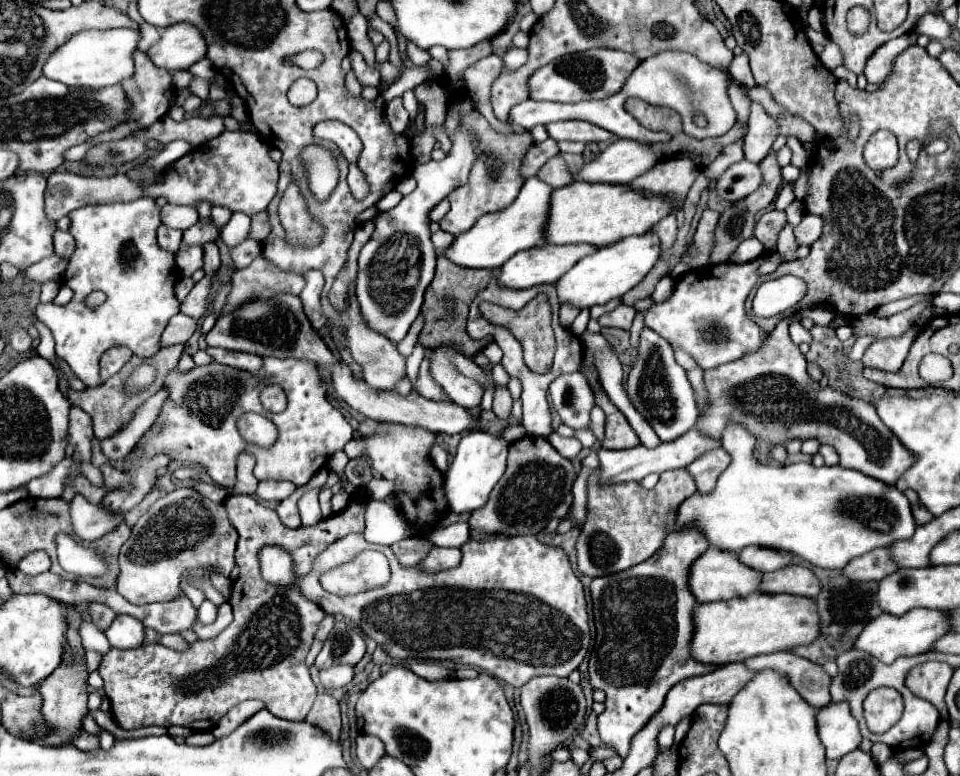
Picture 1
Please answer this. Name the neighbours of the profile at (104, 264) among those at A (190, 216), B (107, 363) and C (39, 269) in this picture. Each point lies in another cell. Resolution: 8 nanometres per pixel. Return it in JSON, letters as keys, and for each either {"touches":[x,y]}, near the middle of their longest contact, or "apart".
{"A":{"touches":[160,216]},"B":{"touches":[105,351]},"C":{"touches":[64,271]}}

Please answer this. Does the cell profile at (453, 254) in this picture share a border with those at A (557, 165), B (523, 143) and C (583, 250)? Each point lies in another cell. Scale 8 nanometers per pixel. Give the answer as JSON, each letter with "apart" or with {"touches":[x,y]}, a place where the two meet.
{"A":{"touches":[545,181]},"B":{"touches":[493,211]},"C":{"touches":[520,251]}}

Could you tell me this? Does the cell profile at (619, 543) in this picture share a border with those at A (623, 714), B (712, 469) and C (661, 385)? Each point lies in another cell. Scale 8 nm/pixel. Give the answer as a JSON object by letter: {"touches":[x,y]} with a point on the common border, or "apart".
{"A":{"touches":[634,565]},"B":{"touches":[693,479]},"C":"apart"}

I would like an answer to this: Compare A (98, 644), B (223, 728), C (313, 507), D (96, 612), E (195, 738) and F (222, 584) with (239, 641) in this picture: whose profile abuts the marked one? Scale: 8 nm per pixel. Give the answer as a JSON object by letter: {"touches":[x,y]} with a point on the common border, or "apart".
{"A":{"touches":[109,643]},"B":{"touches":[236,705]},"C":{"touches":[313,524]},"D":{"touches":[111,623]},"E":{"touches":[201,730]},"F":{"touches":[230,591]}}

